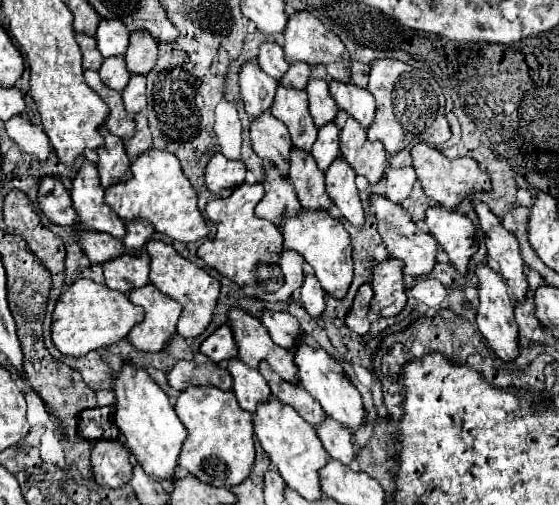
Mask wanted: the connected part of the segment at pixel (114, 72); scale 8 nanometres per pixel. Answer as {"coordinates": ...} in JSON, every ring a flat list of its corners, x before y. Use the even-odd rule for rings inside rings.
{"coordinates":[[107,57,99,69,99,75,101,75,101,81,115,91,123,91,131,77,123,57]]}

